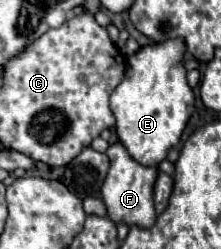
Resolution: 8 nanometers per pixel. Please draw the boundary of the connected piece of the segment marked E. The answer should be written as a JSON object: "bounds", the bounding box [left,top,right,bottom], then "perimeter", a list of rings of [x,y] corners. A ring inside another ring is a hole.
{"bounds":[110,40,194,166],"perimeter":[[[166,40],[140,48],[128,58],[126,78],[110,96],[118,142],[142,166],[158,166],[166,160],[168,150],[180,142],[182,130],[192,116],[194,94],[186,82],[186,70],[182,66],[184,50],[182,40]]]}

